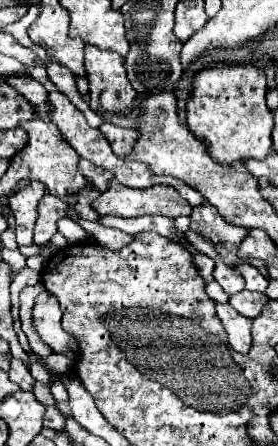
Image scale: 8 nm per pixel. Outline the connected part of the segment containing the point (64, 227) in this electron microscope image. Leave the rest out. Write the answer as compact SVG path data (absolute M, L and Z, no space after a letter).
M63 217L63 219L59 221L59 231L67 237L69 243L77 243L77 241L81 241L81 239L87 239L87 233L85 233L75 221L71 221L69 217Z

